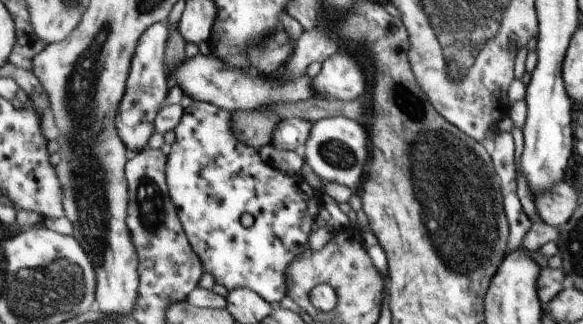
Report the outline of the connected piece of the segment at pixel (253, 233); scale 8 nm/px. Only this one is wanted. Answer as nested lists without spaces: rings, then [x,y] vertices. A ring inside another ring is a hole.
[[[195,100],[187,109],[184,109],[180,123],[174,128],[176,141],[171,147],[171,153],[166,157],[166,185],[179,221],[181,221],[181,226],[184,227],[187,241],[189,241],[193,252],[202,261],[204,272],[209,273],[217,284],[223,285],[228,291],[236,288],[248,288],[250,291],[257,293],[264,301],[273,305],[280,303],[286,295],[286,282],[284,280],[287,267],[296,256],[304,253],[309,248],[308,238],[312,233],[311,227],[316,221],[319,208],[323,207],[322,196],[324,192],[311,188],[300,174],[295,176],[274,169],[271,165],[262,161],[258,150],[242,145],[233,136],[230,127],[231,117],[231,113],[211,103],[199,102],[198,100]],[[245,213],[253,216],[253,225],[251,227],[243,227],[241,225],[241,217]]]

